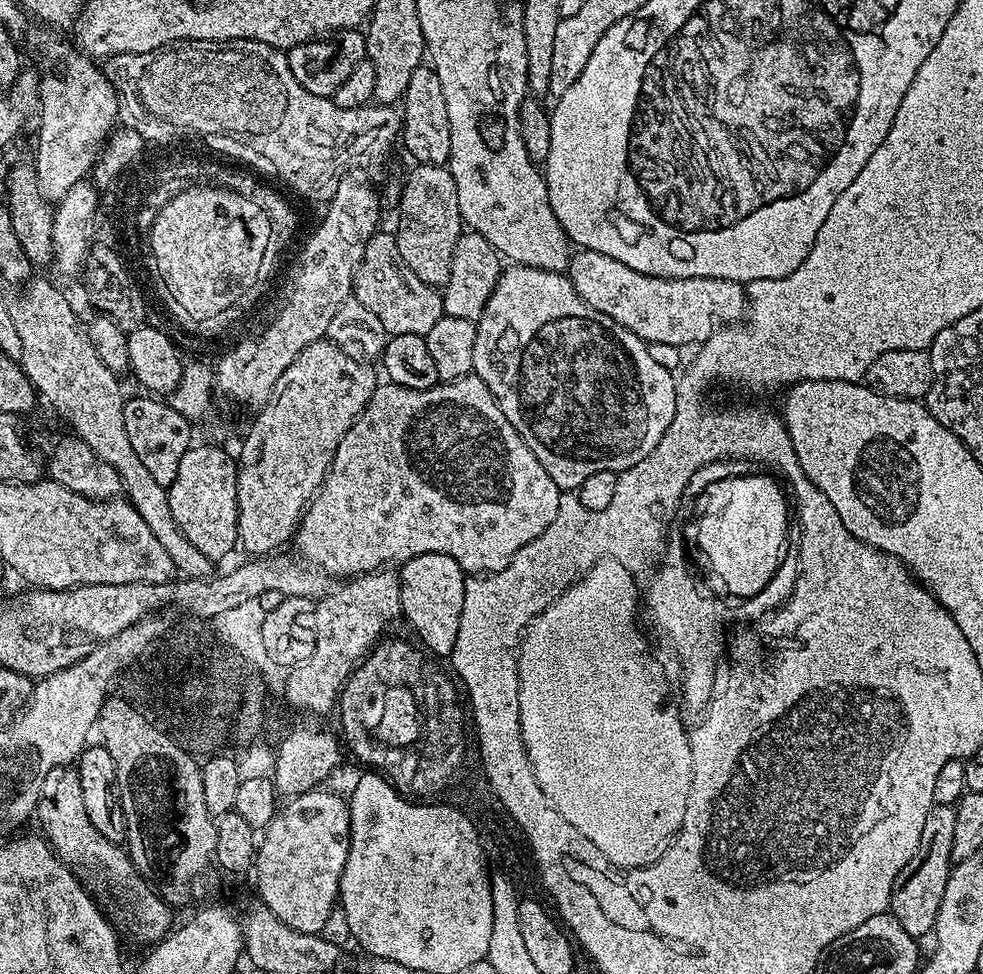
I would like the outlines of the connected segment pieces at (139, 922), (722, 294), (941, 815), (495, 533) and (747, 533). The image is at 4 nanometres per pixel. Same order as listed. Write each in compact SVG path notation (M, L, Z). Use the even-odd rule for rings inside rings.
M75 767L55 768L50 770L50 774L46 774L34 820L35 823L40 823L40 828L44 831L41 832L43 839L48 841L52 851L74 870L81 881L92 885L100 880L101 886L112 892L116 899L116 916L121 924L119 927L128 928L129 934L138 943L155 946L172 931L174 921L170 905L132 865L131 856L121 845L110 842L110 838L102 838L102 834L94 830L94 822L90 822L86 814L82 782Z
M585 248L571 253L566 275L572 281L574 290L594 310L614 318L626 330L638 334L645 344L665 343L683 349L686 344L699 346L712 337L713 332L744 319L746 315L746 288L737 280L722 278L658 278L647 276L638 270L630 270L630 266L618 262L618 258L606 258L606 254L598 254Z
M933 804L926 814L926 822L922 822L922 838L918 842L918 850L914 850L914 858L906 862L906 866L898 874L892 887L890 915L906 930L906 934L923 938L936 926L938 906L942 906L942 894L946 894L946 882L954 867L952 847L954 846L954 814L951 804Z
M475 374L463 376L457 380L450 380L434 385L430 390L410 390L391 382L377 383L372 391L370 402L362 410L362 414L357 416L356 421L346 430L342 442L338 442L338 450L332 459L332 465L328 467L328 473L324 479L323 486L319 492L312 497L312 503L308 505L305 513L300 518L300 526L296 529L294 545L301 552L303 559L309 565L315 566L321 573L332 576L344 576L340 578L355 578L363 576L365 572L374 572L383 569L385 566L399 566L406 563L410 558L418 554L446 554L458 562L458 566L466 574L491 574L501 572L550 522L554 522L554 514L558 514L558 506L562 490L546 474L542 462L538 462L536 455L522 442L518 430L510 426L506 414L498 406L494 394Z
M767 475L727 476L702 492L704 505L696 520L696 544L732 598L747 598L762 591L786 555L790 504L781 481Z

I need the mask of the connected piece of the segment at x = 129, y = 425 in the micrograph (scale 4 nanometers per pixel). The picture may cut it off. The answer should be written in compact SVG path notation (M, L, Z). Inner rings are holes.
M152 394L129 395L124 401L126 435L139 461L146 466L151 477L165 486L178 478L178 465L182 463L182 454L194 443L192 437L193 421L187 420L178 410L174 410L171 402L164 398L157 398Z

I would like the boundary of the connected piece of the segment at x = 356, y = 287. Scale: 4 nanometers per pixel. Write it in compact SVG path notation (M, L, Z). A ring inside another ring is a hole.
M377 230L366 242L362 262L356 267L356 277L352 280L354 298L371 310L386 326L389 336L398 334L418 334L425 336L444 315L444 298L441 289L431 288L422 282L402 262L398 254L398 242L391 231Z

